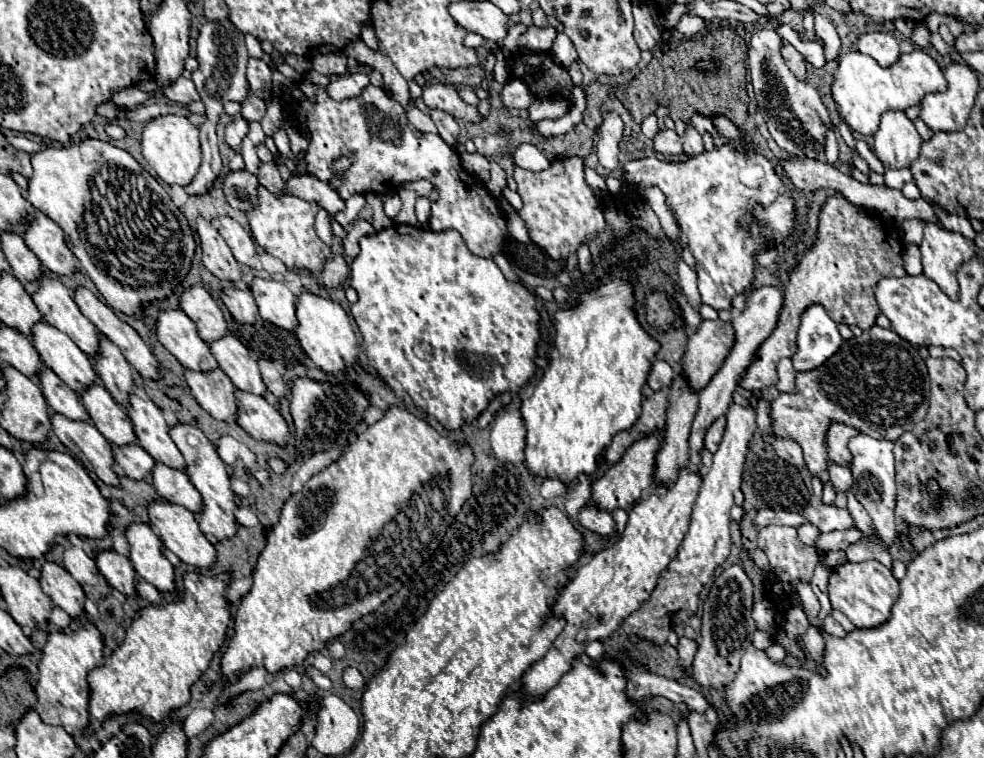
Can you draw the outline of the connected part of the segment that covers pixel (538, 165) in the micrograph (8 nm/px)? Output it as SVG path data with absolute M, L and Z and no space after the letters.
M524 143L524 145L520 145L516 149L514 161L516 161L518 167L528 169L528 171L542 171L542 169L546 169L550 165L548 159L534 145L528 145L528 143Z

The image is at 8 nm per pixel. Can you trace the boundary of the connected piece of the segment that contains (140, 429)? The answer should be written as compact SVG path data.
M130 393L126 413L134 425L134 433L138 437L140 447L148 455L152 455L156 461L174 469L186 467L182 453L178 451L178 447L168 435L168 425L160 409L152 401L142 399L136 393Z

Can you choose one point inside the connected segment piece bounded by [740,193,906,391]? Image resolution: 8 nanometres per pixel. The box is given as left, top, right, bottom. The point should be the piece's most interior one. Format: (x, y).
(854, 248)

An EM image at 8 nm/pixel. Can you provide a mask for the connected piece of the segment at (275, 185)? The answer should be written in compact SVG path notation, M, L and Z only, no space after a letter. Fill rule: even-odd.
M262 163L260 171L258 171L258 181L260 185L264 185L270 193L276 193L276 197L280 197L280 193L286 193L286 183L280 179L280 173L276 169L274 163Z

